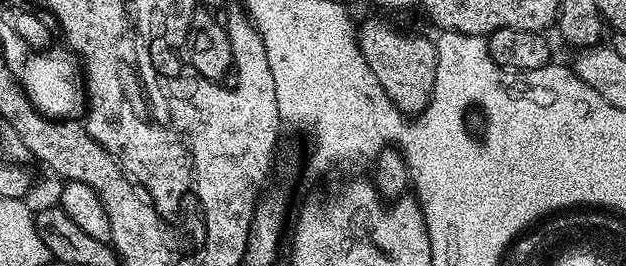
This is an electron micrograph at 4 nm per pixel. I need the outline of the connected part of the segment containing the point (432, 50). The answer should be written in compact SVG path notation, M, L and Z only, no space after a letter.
M379 17L369 18L360 29L358 26L357 40L365 63L369 63L373 75L377 75L377 83L381 83L392 103L404 115L422 113L433 95L433 83L437 79L439 51L436 42L415 33L402 33Z

